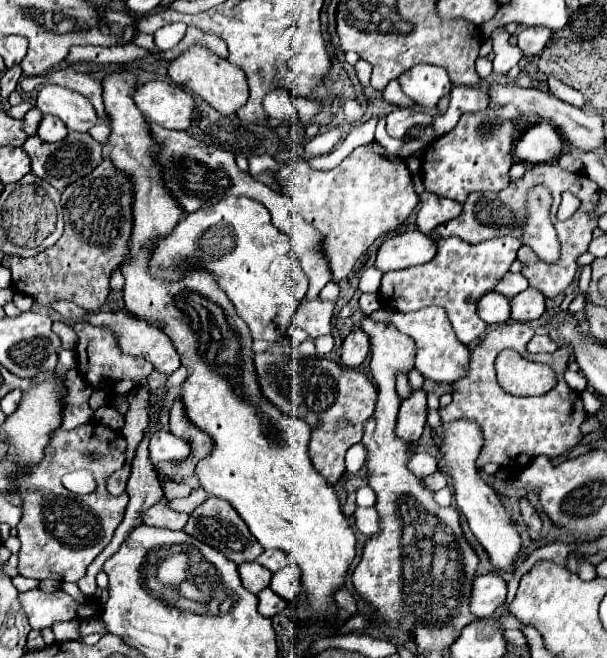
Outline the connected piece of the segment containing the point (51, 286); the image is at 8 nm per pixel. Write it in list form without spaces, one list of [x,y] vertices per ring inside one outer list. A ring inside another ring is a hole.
[[[105,158],[91,174],[85,178],[69,184],[61,194],[61,206],[63,206],[63,218],[65,218],[65,232],[57,240],[53,248],[43,250],[41,254],[33,258],[19,258],[19,256],[3,256],[3,266],[11,270],[13,274],[13,288],[21,294],[27,294],[35,300],[35,304],[51,308],[53,302],[75,302],[83,306],[89,312],[97,312],[105,298],[109,296],[109,278],[117,270],[117,266],[123,262],[123,256],[127,254],[127,240],[131,236],[133,216],[131,216],[131,182],[129,178],[115,170],[111,160]]]

